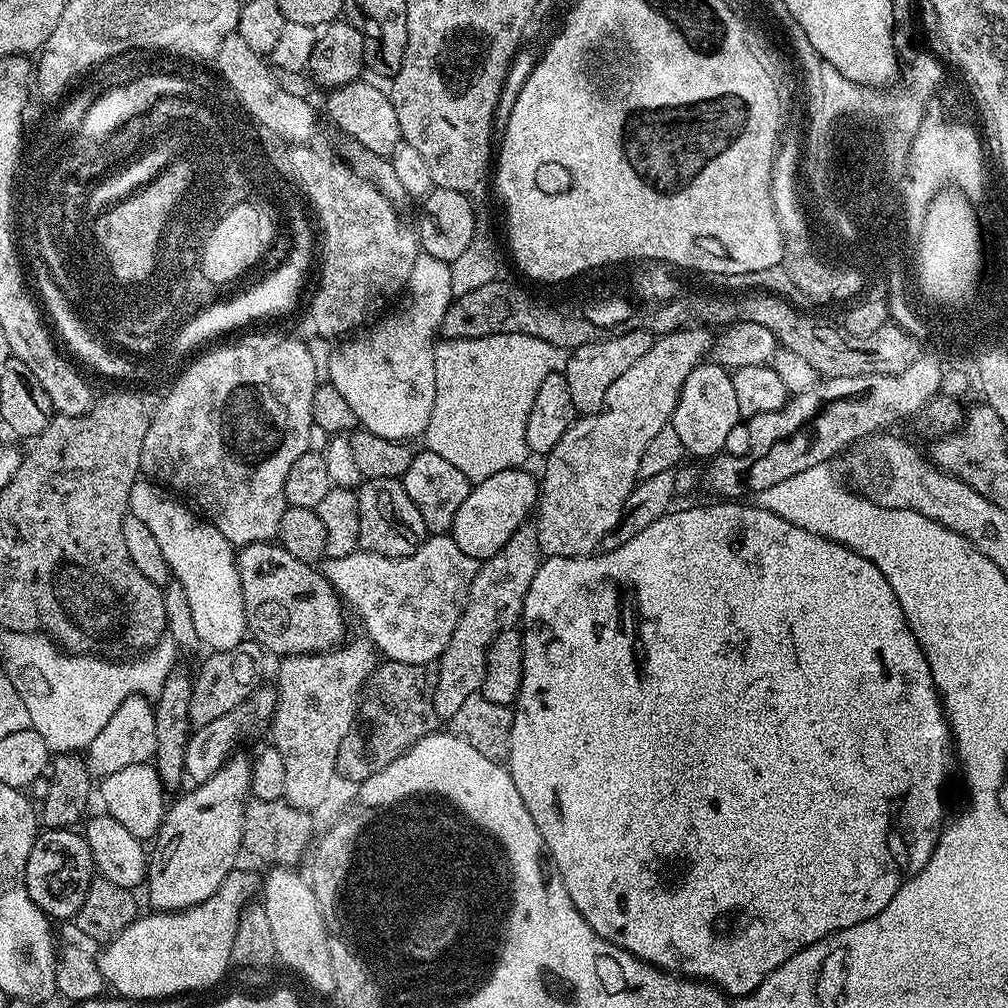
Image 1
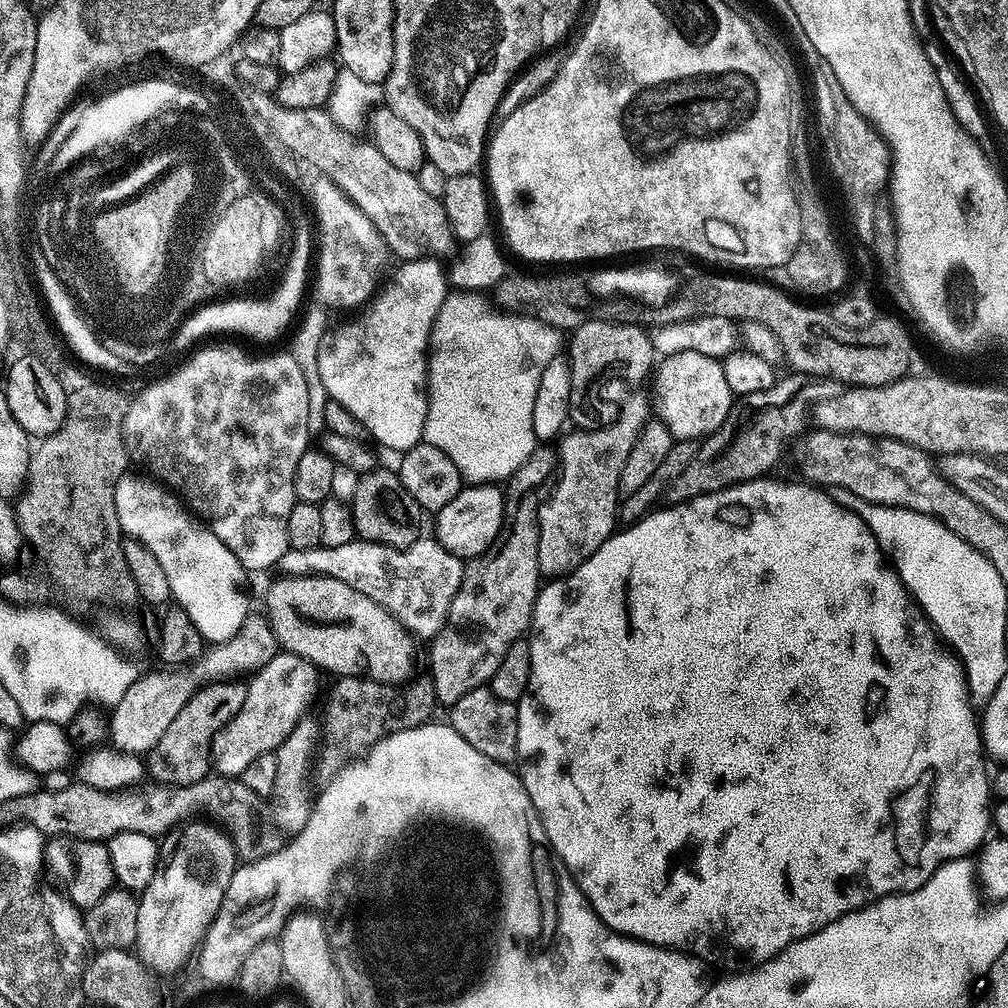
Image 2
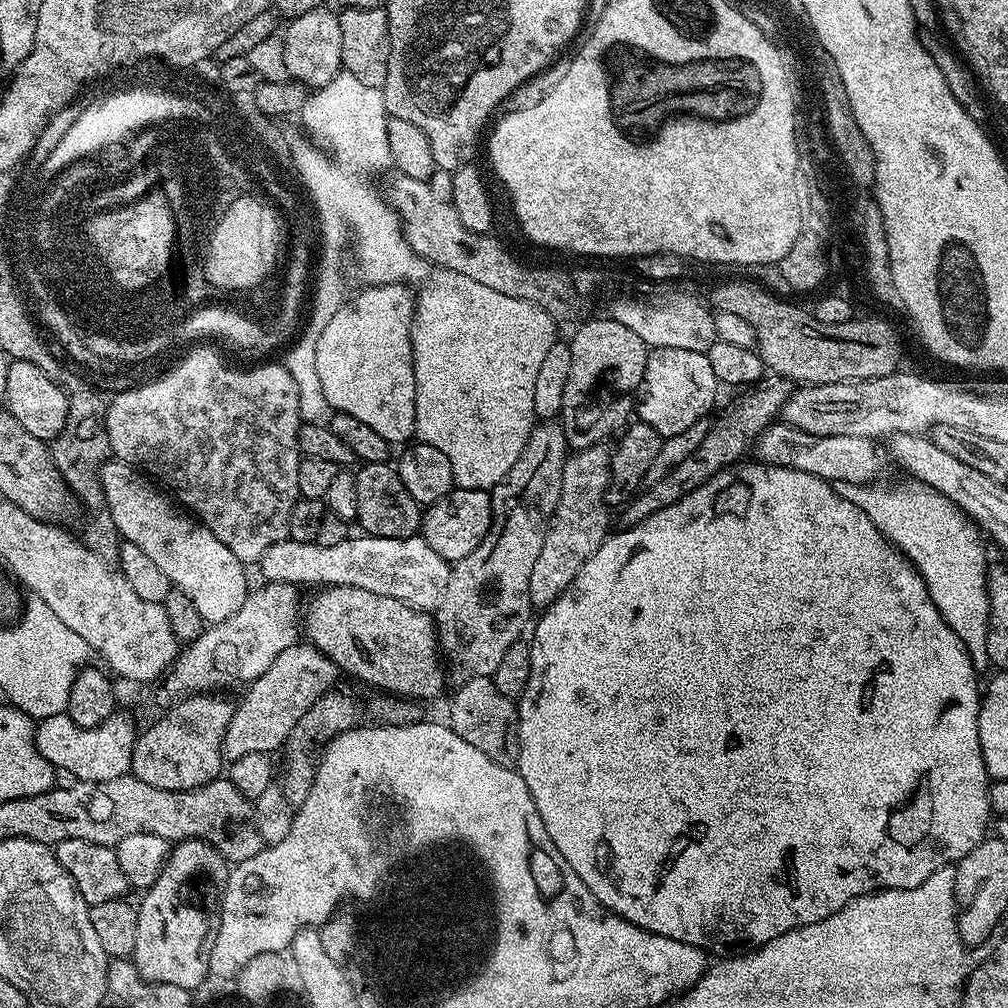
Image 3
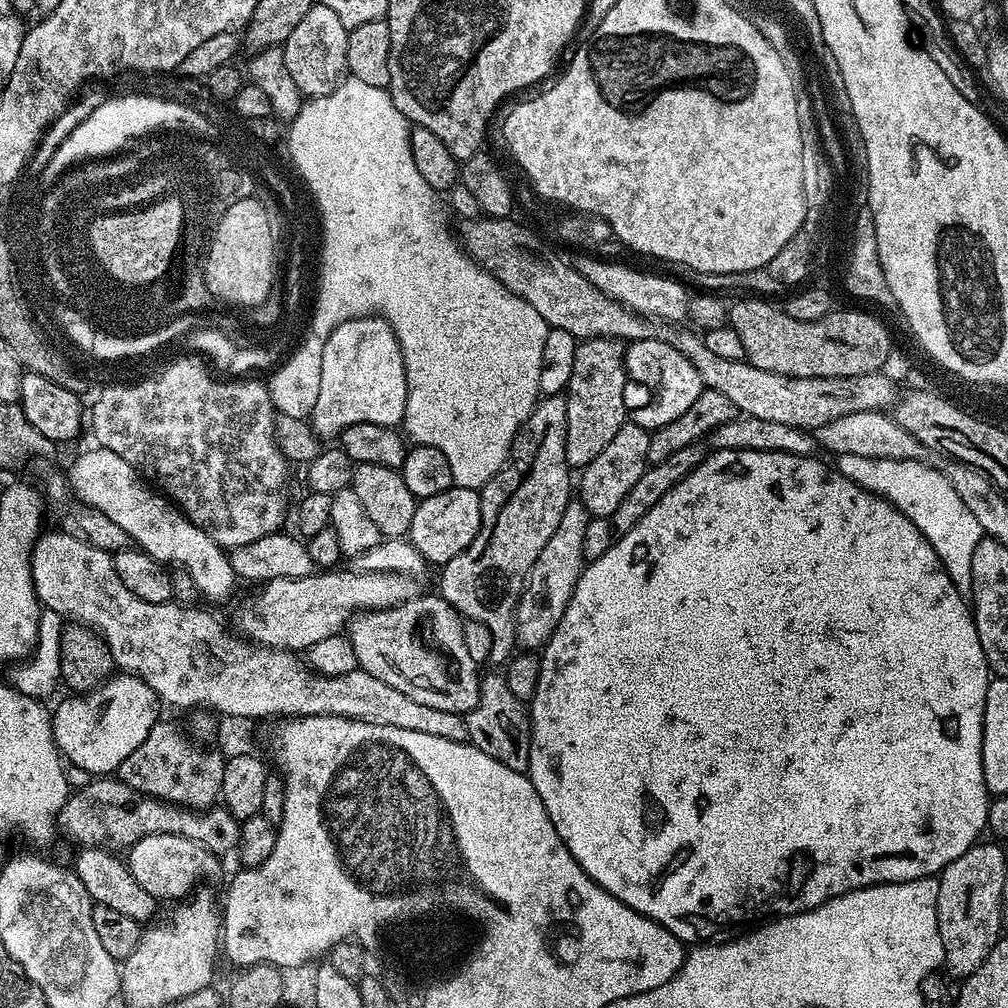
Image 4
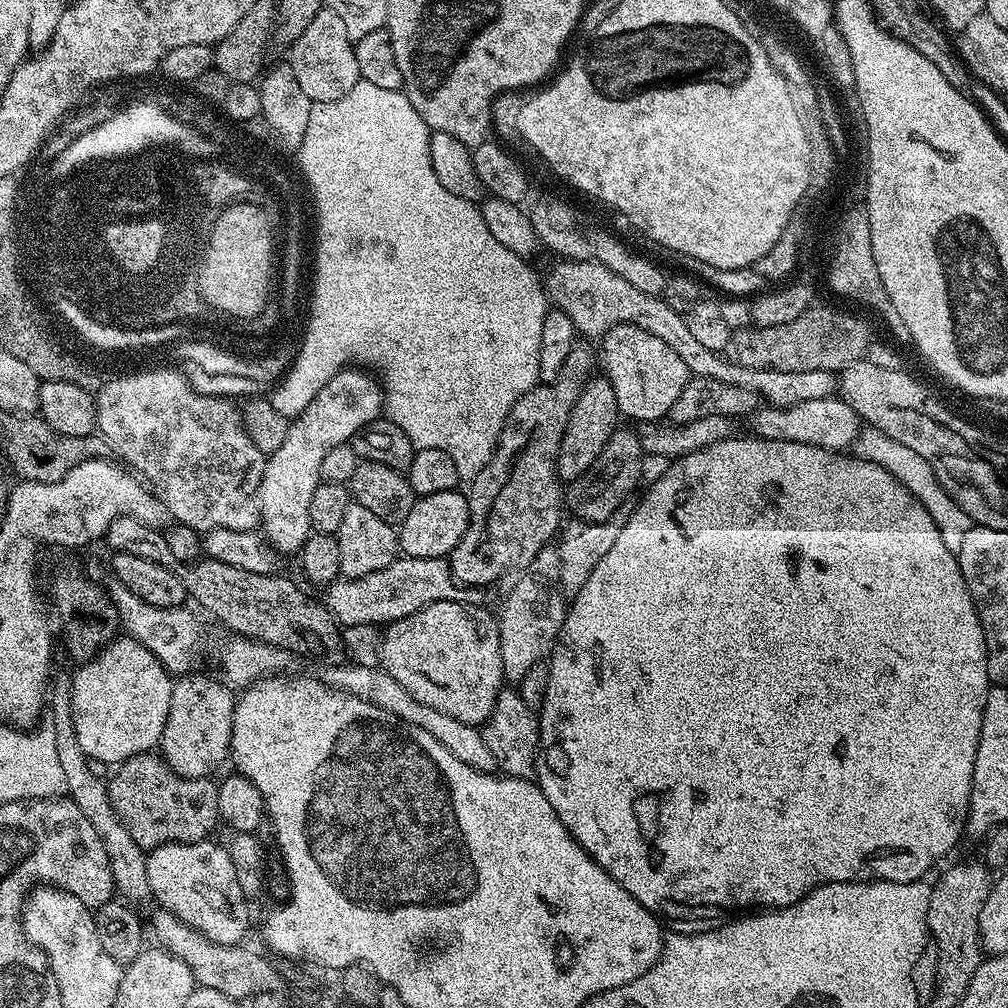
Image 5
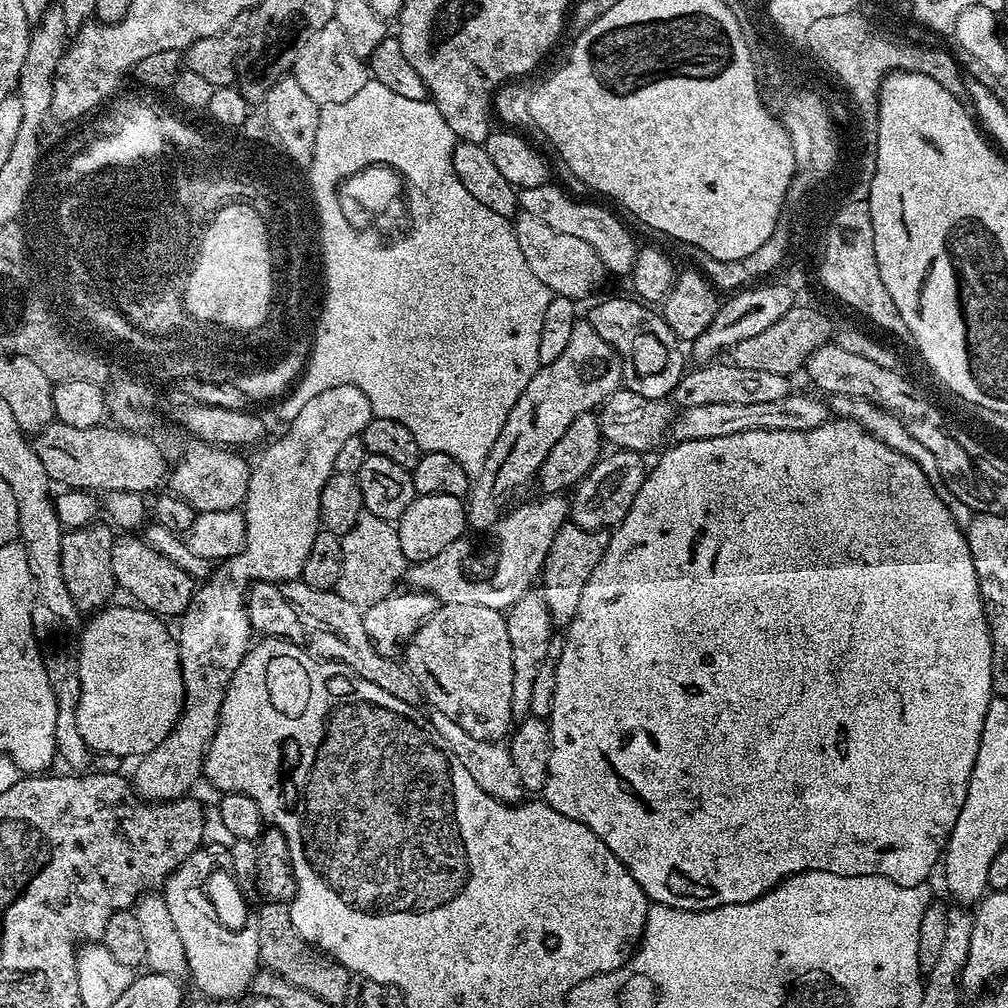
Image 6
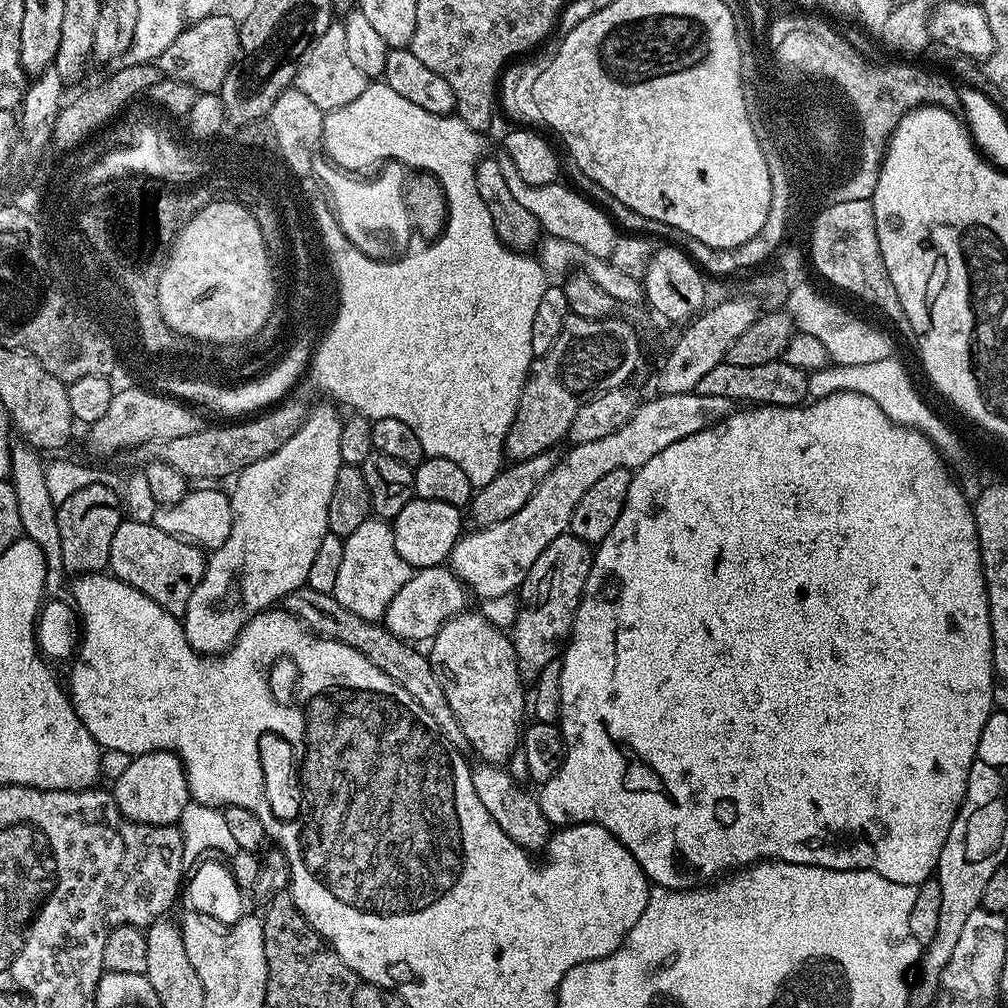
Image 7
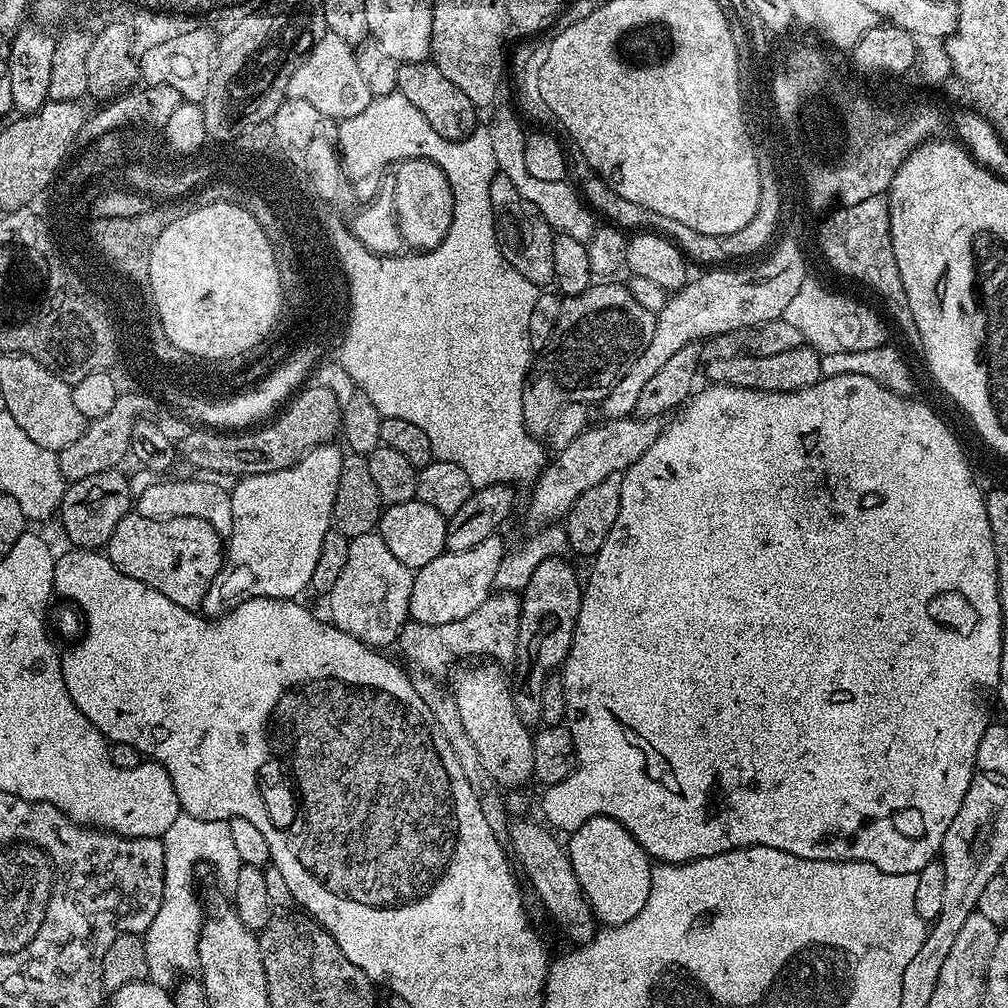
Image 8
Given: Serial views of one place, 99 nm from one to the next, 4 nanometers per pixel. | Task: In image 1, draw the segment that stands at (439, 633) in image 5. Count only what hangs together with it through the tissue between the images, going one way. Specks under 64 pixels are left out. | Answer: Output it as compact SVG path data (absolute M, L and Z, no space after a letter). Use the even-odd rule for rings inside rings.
M276 542L247 544L245 548L239 549L236 566L238 577L241 578L247 631L251 639L255 640L261 648L269 653L277 652L277 657L280 658L308 656L311 652L327 652L345 639L344 611L346 608L339 594L332 589L332 583L324 577L323 571L294 558L294 554L286 554L286 550Z

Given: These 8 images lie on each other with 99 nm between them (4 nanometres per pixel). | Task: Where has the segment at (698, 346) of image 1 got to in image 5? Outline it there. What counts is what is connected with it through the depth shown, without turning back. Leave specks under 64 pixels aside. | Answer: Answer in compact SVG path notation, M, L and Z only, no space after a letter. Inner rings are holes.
M559 547L538 550L528 564L523 565L516 585L508 592L504 605L498 611L500 625L500 653L505 681L518 686L531 667L545 663L551 657L558 634L564 625L566 597L560 589Z

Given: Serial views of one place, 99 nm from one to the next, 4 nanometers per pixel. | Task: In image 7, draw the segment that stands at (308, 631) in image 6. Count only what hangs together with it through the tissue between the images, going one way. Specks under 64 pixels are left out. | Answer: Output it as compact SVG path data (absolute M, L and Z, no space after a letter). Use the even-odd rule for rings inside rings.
M302 587L296 592L291 592L289 596L284 597L282 601L283 611L289 612L291 616L296 617L301 624L310 632L315 632L318 636L323 636L326 640L337 640L346 646L350 646L354 650L358 650L370 658L370 662L374 662L374 666L378 666L378 670L382 670L391 680L398 682L398 686L402 686L402 690L406 690L408 699L414 701L418 706L422 706L422 710L426 710L426 714L430 714L430 718L434 718L436 723L435 729L441 732L444 738L452 743L455 748L464 750L468 748L468 739L466 734L462 734L462 726L458 726L458 718L454 718L454 712L450 710L450 704L446 702L446 696L442 694L442 688L438 682L438 678L434 674L432 664L428 660L427 655L423 651L419 652L419 647L413 646L407 640L399 640L393 632L389 632L387 628L379 623L367 620L366 618L358 618L358 614L354 614L350 610L346 610L346 606L342 606L336 601L336 597L327 592L316 592L313 588Z

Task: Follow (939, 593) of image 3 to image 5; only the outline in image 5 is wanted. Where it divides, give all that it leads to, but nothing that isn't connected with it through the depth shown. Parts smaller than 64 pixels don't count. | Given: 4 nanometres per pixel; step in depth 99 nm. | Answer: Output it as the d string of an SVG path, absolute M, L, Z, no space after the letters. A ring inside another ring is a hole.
M875 430L861 431L859 448L861 457L871 458L876 464L883 466L890 474L894 474L896 480L901 480L912 491L914 499L926 509L932 521L938 526L942 540L948 548L955 550L962 546L962 538L966 538L966 530L970 526L969 518L952 501L951 494L938 482L936 471L926 462L926 458L918 458L918 454L914 454L914 450L907 446L902 446L902 442L894 442L894 438Z

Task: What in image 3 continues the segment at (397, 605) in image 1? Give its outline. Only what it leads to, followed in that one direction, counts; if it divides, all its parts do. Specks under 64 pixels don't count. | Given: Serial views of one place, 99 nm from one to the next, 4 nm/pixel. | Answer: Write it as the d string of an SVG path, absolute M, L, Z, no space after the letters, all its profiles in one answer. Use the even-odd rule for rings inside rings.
M417 534L410 538L359 535L349 535L346 542L337 542L334 546L283 540L266 550L264 557L258 561L258 569L265 576L263 579L273 584L345 584L358 590L370 590L370 594L398 598L398 602L406 602L412 608L439 609L452 569L449 561L430 550L423 535Z

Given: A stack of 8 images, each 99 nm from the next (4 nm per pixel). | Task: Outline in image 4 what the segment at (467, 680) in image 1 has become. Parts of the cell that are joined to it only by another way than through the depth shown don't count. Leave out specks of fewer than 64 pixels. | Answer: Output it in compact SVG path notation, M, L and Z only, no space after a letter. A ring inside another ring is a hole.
M563 395L544 396L536 401L530 418L518 430L508 455L504 468L490 482L479 489L480 505L482 506L482 522L474 542L458 554L458 558L450 558L439 569L441 596L461 616L481 624L488 631L492 639L492 649L488 656L493 660L493 665L500 666L513 655L517 647L516 642L516 603L524 589L530 566L542 554L546 542L550 542L554 530L558 530L558 522L562 522L562 514L574 496L574 480L570 475L568 459L566 458L566 399Z

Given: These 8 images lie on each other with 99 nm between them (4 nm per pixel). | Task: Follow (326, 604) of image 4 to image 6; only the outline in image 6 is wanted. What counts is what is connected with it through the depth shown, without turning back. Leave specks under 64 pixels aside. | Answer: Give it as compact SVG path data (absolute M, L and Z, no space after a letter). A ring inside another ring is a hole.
M544 494L539 497L541 500L532 500L529 504L520 504L513 512L505 511L500 519L496 521L494 535L496 535L496 565L492 568L492 573L485 580L471 580L468 572L464 569L464 559L471 554L472 548L467 544L467 539L461 538L450 542L446 550L441 550L434 554L434 558L426 558L421 564L412 564L406 573L406 580L415 591L428 592L435 596L440 604L457 604L463 606L472 603L473 606L490 606L490 610L504 612L512 608L522 594L533 591L538 577L544 571L546 554L550 550L550 542L554 542L554 534L569 519L570 504L563 495Z

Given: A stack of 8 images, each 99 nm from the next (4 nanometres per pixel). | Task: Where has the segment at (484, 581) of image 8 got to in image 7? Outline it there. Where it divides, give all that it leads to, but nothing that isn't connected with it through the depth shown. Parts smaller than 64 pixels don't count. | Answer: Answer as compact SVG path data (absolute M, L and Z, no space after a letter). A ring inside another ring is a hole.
M451 567L421 568L413 571L411 578L406 582L406 586L402 586L402 590L398 590L398 594L394 594L390 606L384 611L383 627L387 628L389 632L393 632L399 640L407 640L409 642L420 642L416 640L431 641L436 631L451 616L458 616L461 612L465 611L464 596L466 597L464 583L452 573Z

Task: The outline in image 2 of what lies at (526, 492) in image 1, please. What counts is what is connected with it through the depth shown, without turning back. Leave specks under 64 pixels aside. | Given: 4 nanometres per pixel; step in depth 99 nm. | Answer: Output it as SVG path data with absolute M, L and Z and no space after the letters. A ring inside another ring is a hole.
M474 484L461 487L460 492L440 512L435 513L434 539L450 554L467 562L480 556L498 538L504 524L505 489L496 484Z

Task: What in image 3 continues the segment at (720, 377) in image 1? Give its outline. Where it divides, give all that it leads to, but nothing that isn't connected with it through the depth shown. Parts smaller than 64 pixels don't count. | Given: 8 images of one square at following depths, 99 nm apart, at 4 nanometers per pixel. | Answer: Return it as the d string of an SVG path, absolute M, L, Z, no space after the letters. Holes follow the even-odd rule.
M654 348L649 351L644 367L642 388L648 391L648 397L641 404L639 401L639 423L654 426L660 436L667 438L682 434L682 430L688 430L694 422L709 415L707 412L716 404L718 381L707 354L677 348Z

